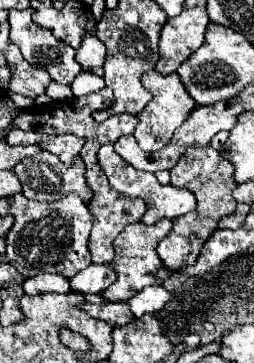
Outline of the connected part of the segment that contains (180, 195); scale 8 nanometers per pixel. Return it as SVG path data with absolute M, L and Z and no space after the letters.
M105 143L101 149L99 149L99 165L103 167L109 183L113 189L117 189L119 193L127 195L127 197L141 197L147 205L147 211L143 213L141 221L145 225L153 225L157 223L159 219L177 219L189 211L195 211L197 203L195 203L195 197L185 191L185 189L177 189L177 187L171 187L171 185L159 185L157 177L153 173L145 173L145 171L137 171L135 167L131 167L127 161L123 161L117 151L113 149L113 143Z

